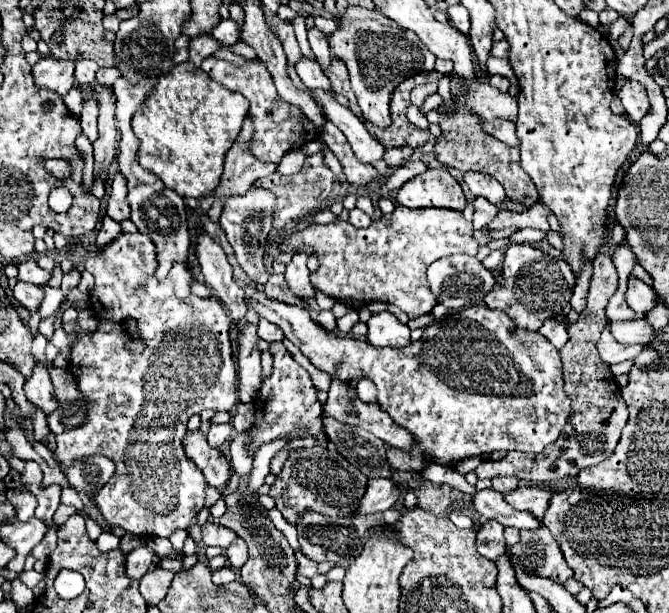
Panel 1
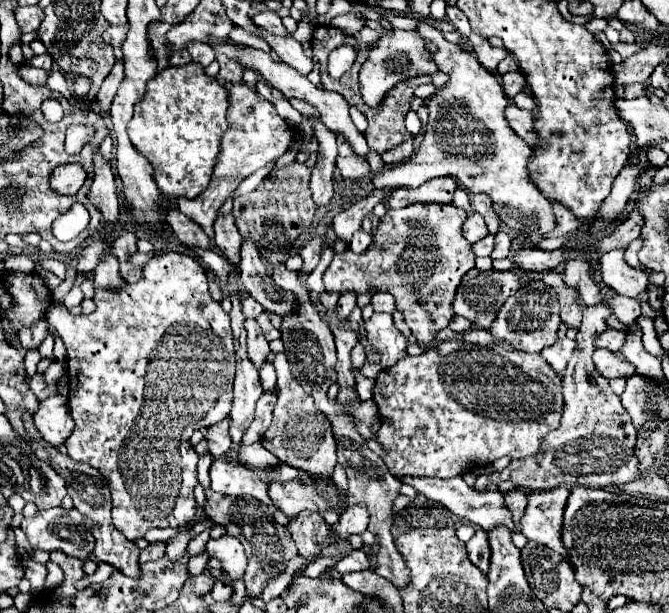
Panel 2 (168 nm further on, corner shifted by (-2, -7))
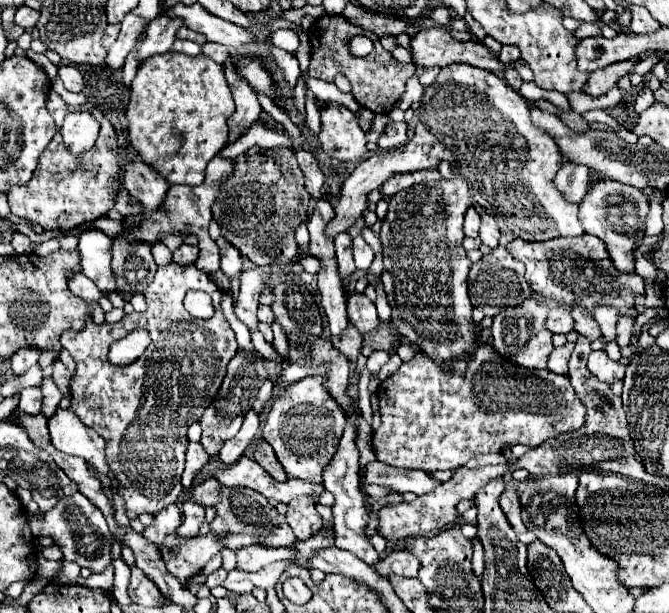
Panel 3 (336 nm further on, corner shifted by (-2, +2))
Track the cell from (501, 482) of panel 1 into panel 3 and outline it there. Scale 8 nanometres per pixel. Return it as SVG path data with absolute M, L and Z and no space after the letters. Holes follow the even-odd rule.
M506 488L500 496L500 506L508 518L508 522L512 524L514 532L526 532L526 526L522 522L522 508L520 508L520 498L518 498L518 492L514 488Z

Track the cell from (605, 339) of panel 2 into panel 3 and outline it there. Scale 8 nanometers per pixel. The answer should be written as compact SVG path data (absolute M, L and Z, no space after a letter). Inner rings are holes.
M574 310L574 320L576 320L574 330L576 330L578 334L584 334L588 340L596 340L596 338L600 338L600 336L602 336L600 326L598 326L598 322L596 322L594 318L584 316L582 312Z

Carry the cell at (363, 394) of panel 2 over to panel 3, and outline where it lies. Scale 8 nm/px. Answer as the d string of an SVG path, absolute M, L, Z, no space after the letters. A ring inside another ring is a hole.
M356 292L350 294L348 312L350 312L350 322L358 328L358 332L362 336L372 334L380 326L380 318L378 318L376 306L364 294L356 294Z

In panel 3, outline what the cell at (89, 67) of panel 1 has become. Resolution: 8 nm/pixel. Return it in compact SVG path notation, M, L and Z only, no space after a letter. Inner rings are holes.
M62 66L60 68L60 80L64 82L64 86L70 92L82 92L82 88L84 88L84 76L74 66Z

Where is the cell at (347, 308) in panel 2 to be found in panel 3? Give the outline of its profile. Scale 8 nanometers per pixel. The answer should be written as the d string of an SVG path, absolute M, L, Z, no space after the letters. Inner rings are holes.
M356 236L356 238L354 238L354 242L352 242L352 252L354 252L354 260L356 260L356 268L358 268L358 270L366 270L366 268L372 264L374 252L372 252L372 248L364 242L362 236Z

